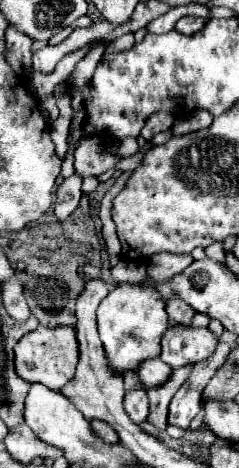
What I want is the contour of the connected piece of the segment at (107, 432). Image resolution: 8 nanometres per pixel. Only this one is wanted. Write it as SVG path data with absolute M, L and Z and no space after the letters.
M92 419L90 425L92 425L92 431L94 431L104 443L116 443L116 441L118 441L116 431L114 431L108 423L104 423L104 421L100 421L100 419Z

